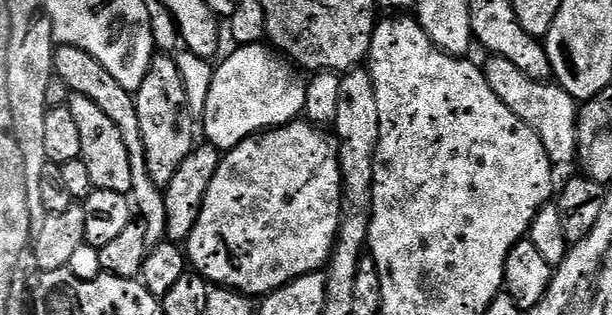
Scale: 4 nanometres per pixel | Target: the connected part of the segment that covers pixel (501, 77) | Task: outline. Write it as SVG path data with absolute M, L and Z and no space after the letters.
M493 55L485 58L484 72L488 79L488 87L496 91L496 95L536 135L540 135L540 143L544 143L544 151L548 151L548 159L551 165L561 167L561 165L575 164L578 155L578 144L576 143L576 127L578 126L579 102L574 100L568 91L564 91L562 86L550 81L533 81L520 71L520 67L515 67L513 63L508 63L508 59L495 57Z

